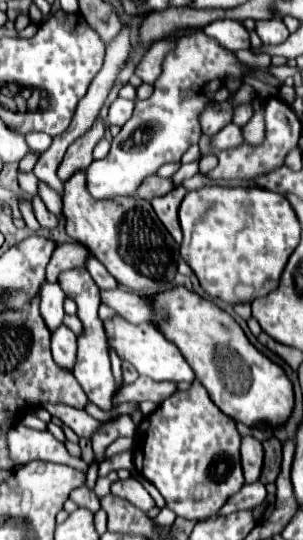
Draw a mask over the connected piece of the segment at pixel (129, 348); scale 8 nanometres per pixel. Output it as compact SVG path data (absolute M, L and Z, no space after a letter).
M116 316L114 320L104 322L106 336L110 346L118 352L120 358L128 360L142 376L148 376L152 380L170 380L170 382L194 382L194 372L190 370L190 364L180 354L178 346L174 346L158 328L148 324L130 324Z

